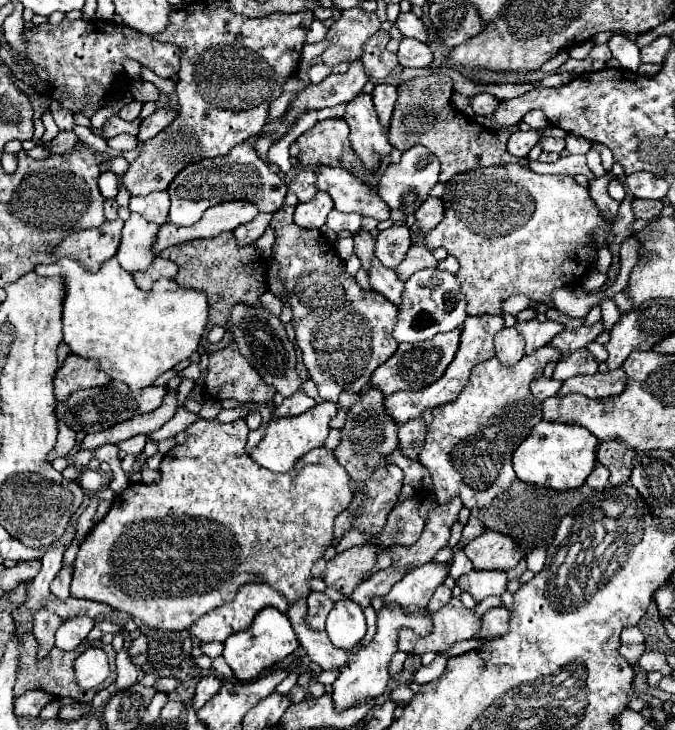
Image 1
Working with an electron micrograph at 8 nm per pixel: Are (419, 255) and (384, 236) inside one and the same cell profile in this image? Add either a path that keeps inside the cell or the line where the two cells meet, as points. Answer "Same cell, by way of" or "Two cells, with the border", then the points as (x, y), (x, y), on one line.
Two cells, with the border (394, 270), (404, 260), (406, 253), (410, 250), (411, 238), (413, 236)

